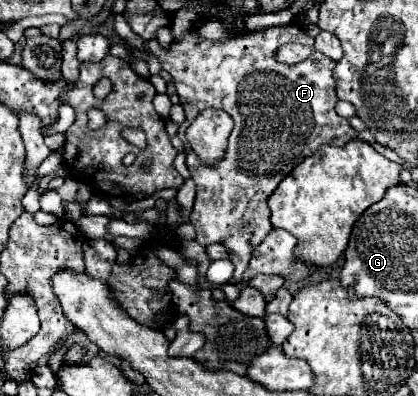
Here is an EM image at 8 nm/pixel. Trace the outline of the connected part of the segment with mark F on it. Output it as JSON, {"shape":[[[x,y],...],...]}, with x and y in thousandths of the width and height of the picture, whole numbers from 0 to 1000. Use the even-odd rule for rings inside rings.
{"shape":[[[711,66],[596,81],[543,106],[471,106],[467,81],[447,81],[438,101],[409,111],[404,126],[390,126],[376,101],[347,106],[347,126],[361,131],[385,157],[390,177],[409,187],[447,293],[428,318],[423,343],[443,369],[447,424],[471,465],[467,520],[452,540],[471,586],[467,606],[478,619],[519,611],[548,626],[548,657],[562,667],[557,702],[548,707],[553,717],[577,712],[605,626],[653,576],[644,561],[648,535],[639,500],[667,460],[720,404],[758,384],[763,369],[821,369],[854,343],[835,308],[801,283],[801,157],[754,126],[715,162],[672,162],[663,157],[658,131],[691,106],[749,116],[749,96]],[[490,273],[529,273],[562,303],[562,323],[548,343],[548,389],[538,389],[519,419],[481,414],[443,348],[443,328]]]}

